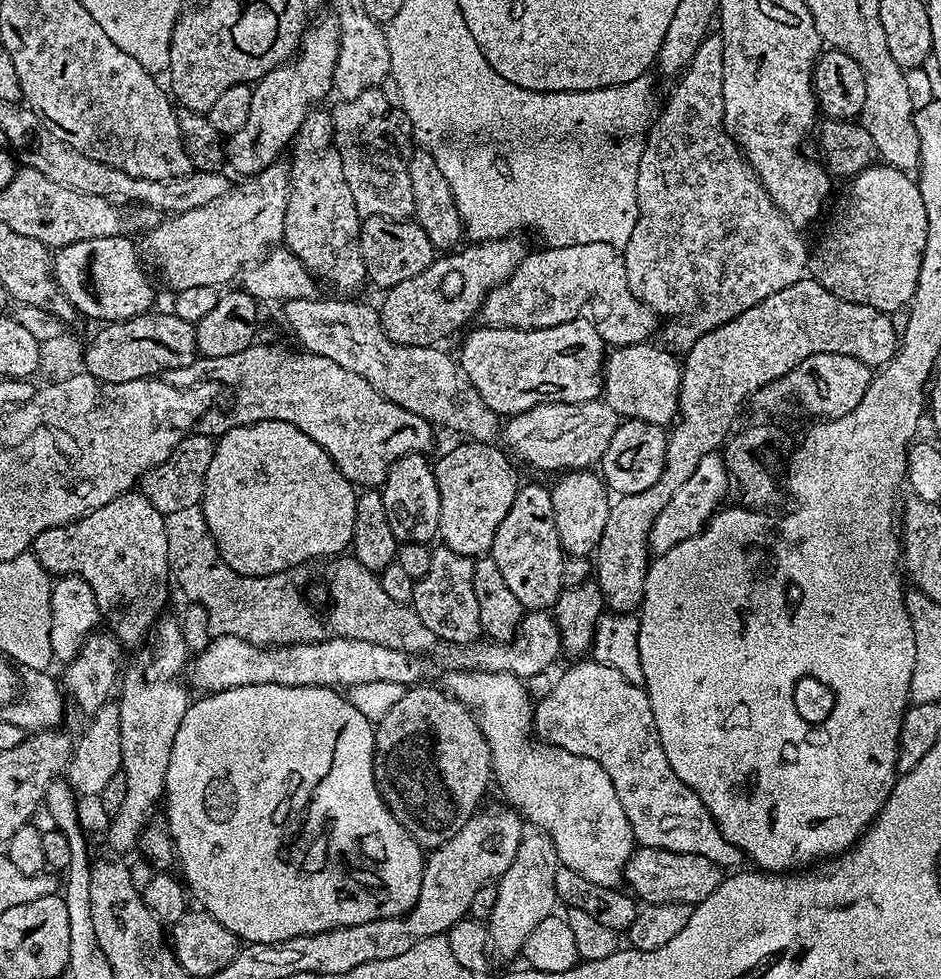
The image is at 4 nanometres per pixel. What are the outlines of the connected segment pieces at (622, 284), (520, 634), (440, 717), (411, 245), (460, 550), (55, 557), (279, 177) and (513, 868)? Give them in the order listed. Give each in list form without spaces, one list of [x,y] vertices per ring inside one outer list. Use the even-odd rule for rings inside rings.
[[[586,242],[585,244],[562,244],[541,247],[541,252],[529,251],[516,267],[514,274],[489,292],[478,313],[485,325],[493,328],[549,328],[562,326],[562,322],[588,320],[598,330],[605,345],[621,348],[631,344],[643,344],[656,328],[658,317],[632,293],[626,282],[626,266],[623,255],[613,244]]]
[[[529,611],[520,620],[520,627],[516,635],[507,642],[475,642],[463,645],[459,649],[464,659],[463,667],[468,670],[483,670],[485,672],[508,672],[511,676],[527,678],[530,674],[547,672],[559,656],[562,656],[560,647],[560,631],[556,628],[556,621],[547,611]]]
[[[412,686],[393,706],[390,714],[375,725],[376,730],[376,782],[380,793],[394,818],[425,849],[444,844],[481,807],[480,799],[494,780],[492,754],[488,739],[482,734],[473,709],[449,694],[443,687]]]
[[[365,216],[360,221],[360,253],[364,263],[364,275],[380,287],[387,290],[398,286],[398,282],[406,282],[406,278],[414,278],[414,274],[422,274],[432,265],[434,249],[430,238],[426,238],[426,230],[416,223],[415,219],[391,220],[381,216]]]
[[[492,442],[460,443],[464,444],[450,449],[434,464],[440,499],[438,536],[443,547],[463,556],[479,558],[492,551],[494,534],[516,497],[518,479],[508,461],[509,453],[503,447],[495,448],[497,445]]]
[[[133,490],[72,524],[42,530],[30,551],[53,577],[77,576],[90,584],[107,631],[121,644],[145,643],[158,619],[160,603],[168,596],[168,584],[170,588],[164,517]]]
[[[287,163],[271,164],[254,177],[254,184],[260,188],[233,187],[222,198],[218,198],[218,202],[198,206],[198,210],[186,210],[169,215],[161,221],[161,224],[143,233],[143,255],[160,267],[160,272],[164,275],[165,282],[172,287],[173,293],[190,290],[190,286],[211,288],[228,286],[224,284],[230,283],[236,275],[237,279],[249,266],[260,263],[277,242],[283,241],[284,219],[288,209],[289,173],[290,168]]]
[[[532,830],[520,841],[518,854],[514,854],[514,862],[510,862],[510,870],[506,870],[506,874],[502,874],[496,884],[498,903],[494,905],[494,914],[490,914],[486,922],[492,939],[492,950],[497,957],[501,956],[504,960],[511,956],[519,957],[534,926],[538,926],[542,918],[557,911],[554,874],[558,874],[560,867],[562,865],[554,850],[554,842],[546,833]]]

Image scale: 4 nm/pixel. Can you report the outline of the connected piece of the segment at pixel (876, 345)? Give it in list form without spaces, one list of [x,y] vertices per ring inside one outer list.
[[[805,278],[794,282],[794,286],[786,286],[786,290],[778,290],[778,294],[770,294],[758,306],[750,306],[738,318],[702,334],[698,342],[687,348],[682,356],[680,369],[680,403],[679,419],[671,425],[666,446],[666,462],[662,466],[662,474],[650,490],[642,490],[638,494],[620,496],[611,501],[612,509],[606,518],[606,526],[602,530],[602,538],[594,553],[594,579],[600,584],[604,595],[604,603],[614,612],[635,613],[644,600],[646,574],[650,563],[648,535],[654,526],[654,518],[662,514],[666,502],[674,498],[674,494],[694,474],[698,462],[702,458],[713,455],[716,448],[729,439],[732,428],[732,415],[749,398],[765,385],[787,375],[798,362],[810,358],[810,354],[829,352],[830,354],[846,354],[850,358],[858,358],[858,362],[866,362],[873,366],[887,365],[896,354],[898,347],[898,328],[892,325],[893,317],[887,312],[880,312],[874,306],[866,306],[858,302],[846,302],[817,280]]]

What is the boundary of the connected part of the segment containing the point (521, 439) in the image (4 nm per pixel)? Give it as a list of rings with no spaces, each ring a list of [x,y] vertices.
[[[600,398],[577,404],[539,404],[516,416],[507,417],[505,424],[508,425],[505,428],[503,425],[502,436],[508,439],[507,447],[513,453],[518,452],[528,463],[546,472],[588,470],[599,465],[621,419],[622,417]]]

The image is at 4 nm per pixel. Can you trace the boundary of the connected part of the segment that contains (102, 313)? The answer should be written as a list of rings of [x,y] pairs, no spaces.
[[[107,236],[106,238],[79,240],[65,248],[55,249],[54,275],[56,281],[62,294],[66,294],[66,298],[75,306],[81,317],[89,316],[92,320],[100,320],[96,322],[129,320],[153,307],[152,299],[155,298],[156,292],[152,289],[152,280],[148,277],[147,270],[144,269],[145,261],[137,245],[135,248],[132,243],[133,241],[126,236]]]

